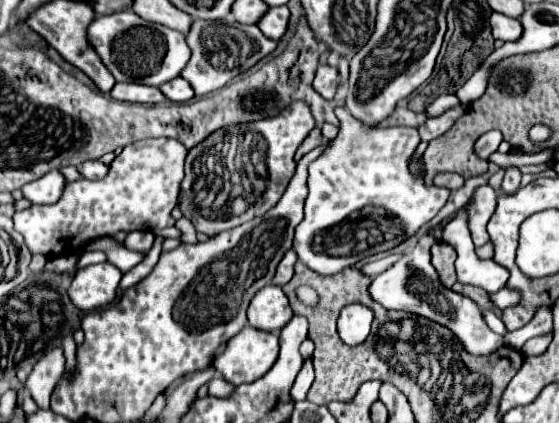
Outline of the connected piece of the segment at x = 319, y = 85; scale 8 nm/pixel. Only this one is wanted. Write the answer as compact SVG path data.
M328 64L320 66L316 72L316 78L314 78L314 90L322 98L332 100L336 94L336 86L338 86L338 68L328 66Z

